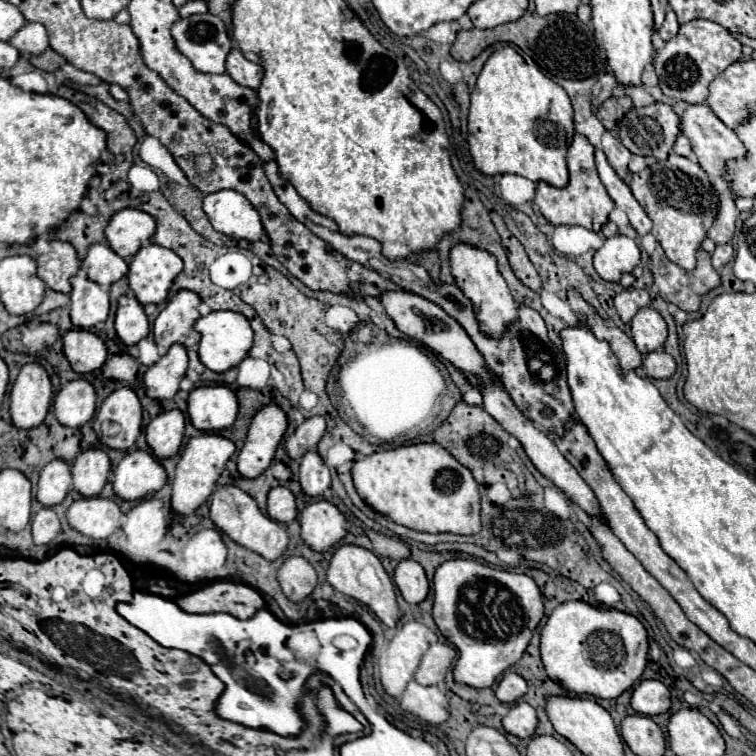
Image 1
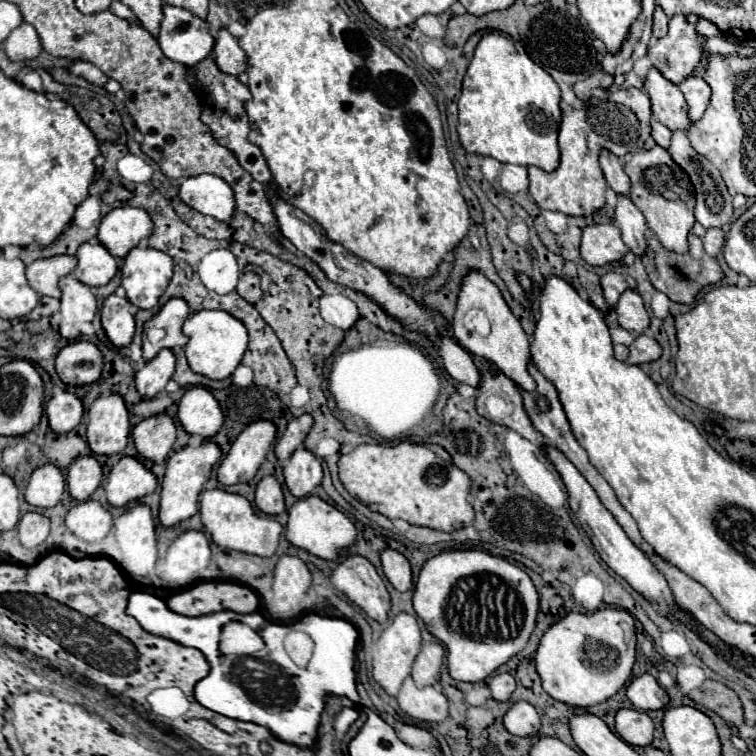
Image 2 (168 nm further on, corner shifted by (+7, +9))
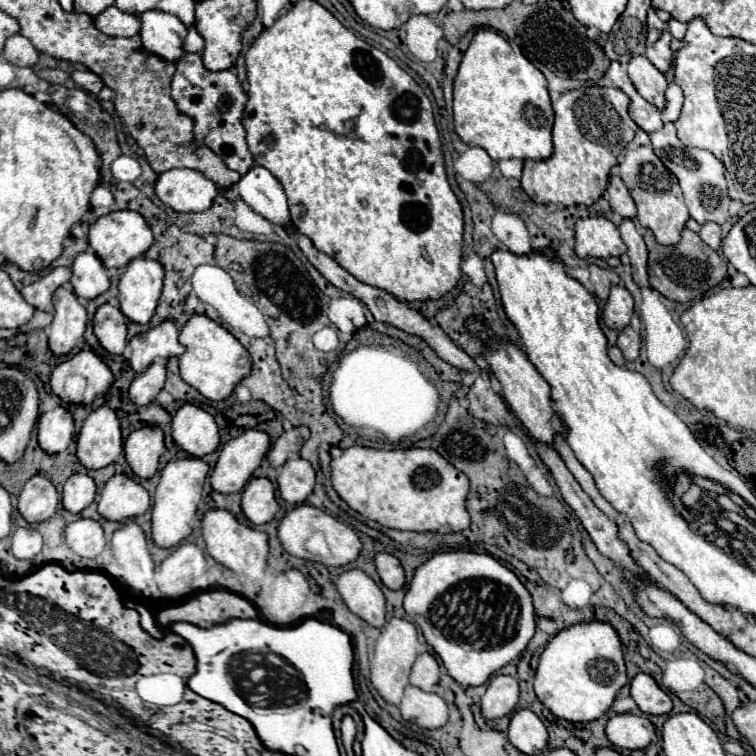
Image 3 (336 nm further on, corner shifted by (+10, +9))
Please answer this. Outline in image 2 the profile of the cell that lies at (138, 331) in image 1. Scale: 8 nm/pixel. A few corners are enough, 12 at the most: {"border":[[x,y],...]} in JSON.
{"border":[[117,294],[101,308],[103,330],[115,346],[135,332],[131,302]]}

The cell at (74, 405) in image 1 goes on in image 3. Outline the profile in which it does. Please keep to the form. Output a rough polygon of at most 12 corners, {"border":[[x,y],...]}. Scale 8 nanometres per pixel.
{"border":[[62,406],[38,420],[38,444],[46,454],[68,448],[74,420]]}

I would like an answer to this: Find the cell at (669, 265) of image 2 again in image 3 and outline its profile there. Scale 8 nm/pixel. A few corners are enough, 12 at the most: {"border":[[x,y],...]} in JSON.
{"border":[[686,228],[678,246],[644,230],[650,286],[674,302],[704,296],[726,260]]}

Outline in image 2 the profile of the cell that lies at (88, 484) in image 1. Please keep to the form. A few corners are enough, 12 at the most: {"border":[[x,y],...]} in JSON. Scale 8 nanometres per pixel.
{"border":[[79,456],[67,472],[69,494],[87,500],[101,484],[95,456]]}

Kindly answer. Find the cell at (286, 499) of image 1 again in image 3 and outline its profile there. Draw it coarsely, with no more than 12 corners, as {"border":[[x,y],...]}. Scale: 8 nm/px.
{"border":[[254,478],[242,492],[242,512],[256,526],[276,516],[268,478]]}

